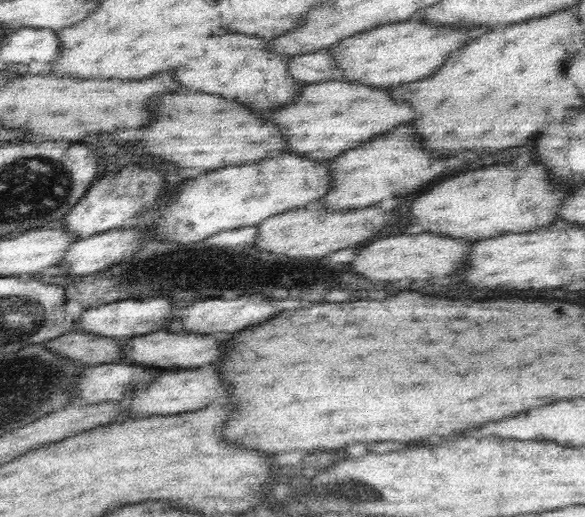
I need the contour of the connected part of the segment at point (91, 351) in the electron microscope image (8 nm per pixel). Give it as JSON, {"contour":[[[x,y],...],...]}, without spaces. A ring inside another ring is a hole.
{"contour":[[[74,331],[46,341],[44,347],[74,359],[76,363],[94,366],[116,363],[122,356],[122,349],[120,349],[122,343],[123,340]]]}

